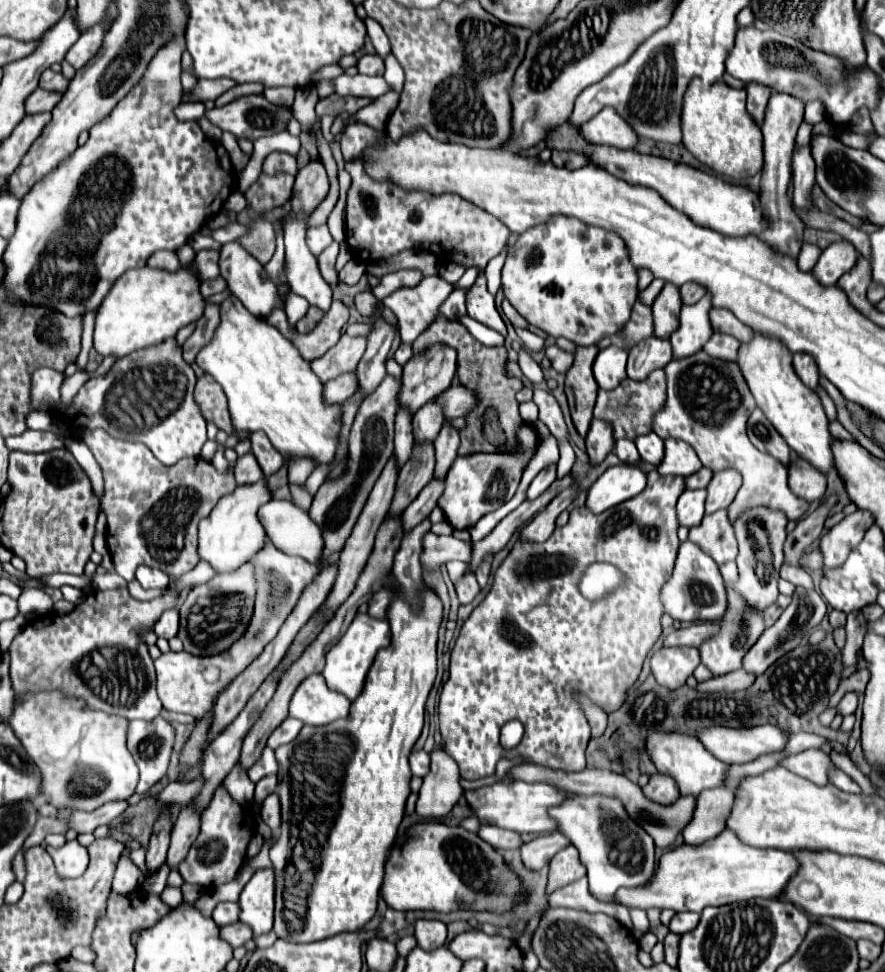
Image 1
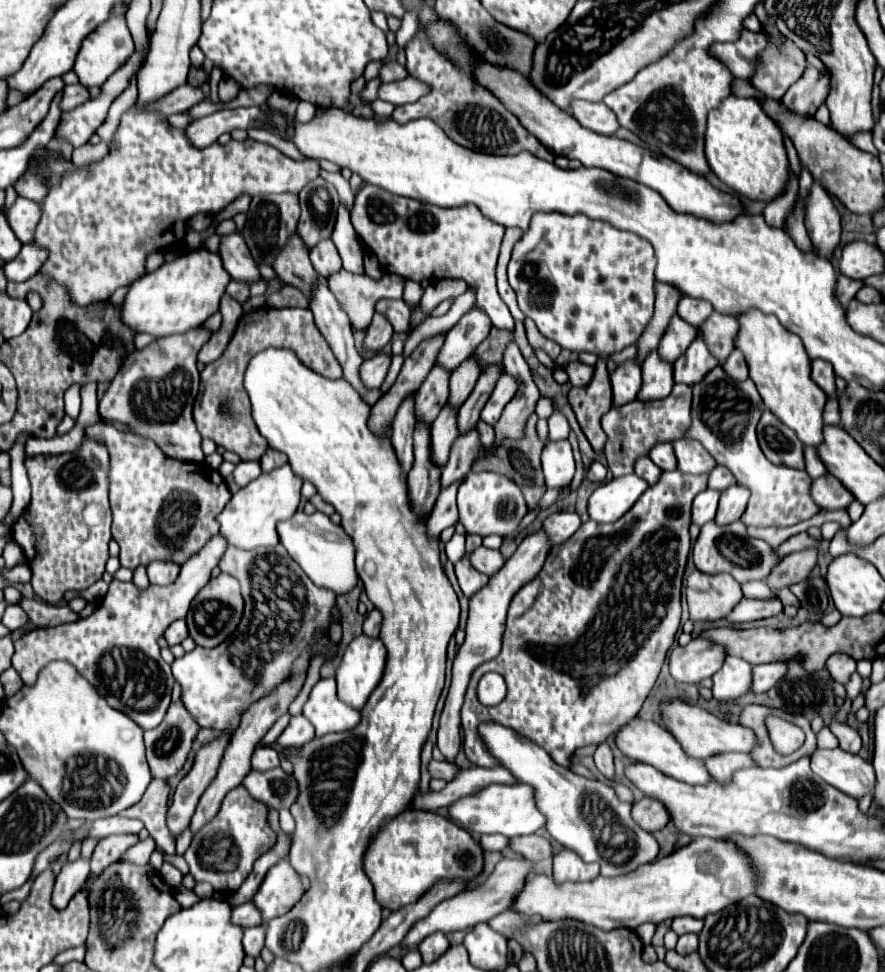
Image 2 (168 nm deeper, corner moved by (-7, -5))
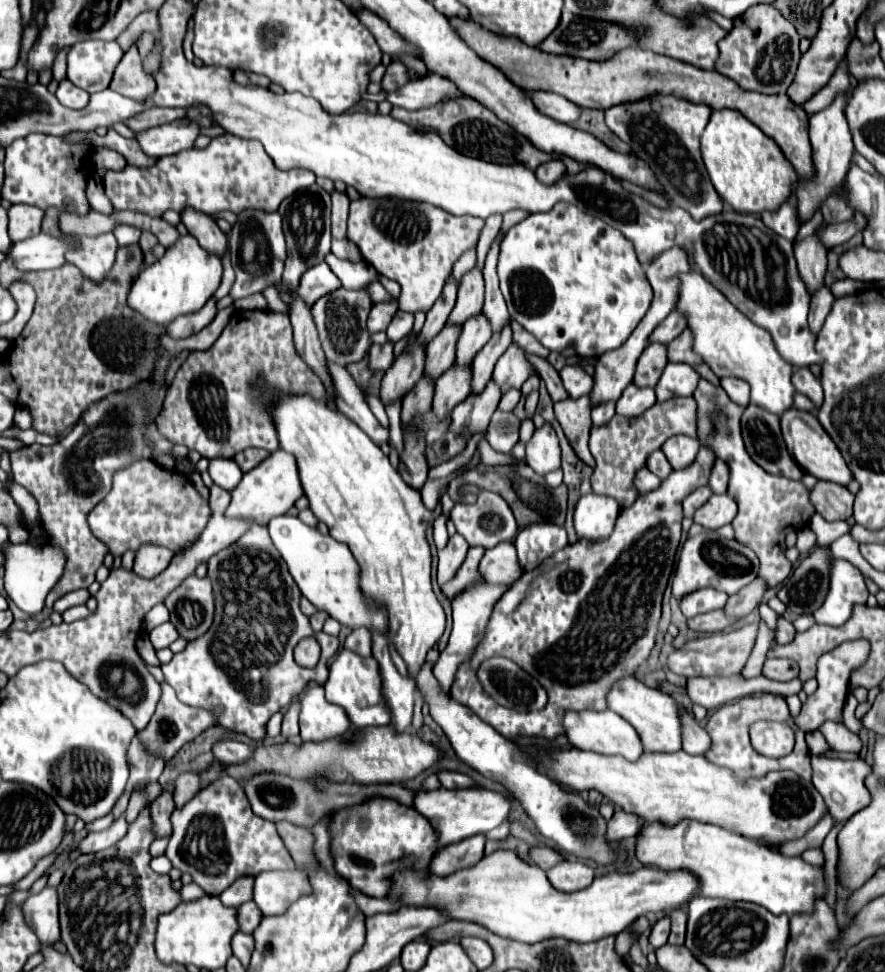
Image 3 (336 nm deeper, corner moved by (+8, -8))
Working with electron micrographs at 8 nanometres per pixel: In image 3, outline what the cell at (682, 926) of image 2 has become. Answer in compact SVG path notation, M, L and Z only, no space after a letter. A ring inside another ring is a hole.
M664 916L664 918L660 918L660 920L654 924L652 934L650 934L650 944L652 944L654 948L664 946L666 940L668 940L668 934L670 934L670 918Z

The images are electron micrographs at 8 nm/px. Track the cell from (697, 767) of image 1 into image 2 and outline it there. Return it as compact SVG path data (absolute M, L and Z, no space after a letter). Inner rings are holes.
M631 719L627 725L623 725L617 733L615 733L615 743L619 747L619 751L623 755L627 755L633 761L641 761L647 765L653 765L655 769L659 769L661 773L675 777L679 781L691 783L691 785L703 785L709 781L709 773L703 765L703 761L687 757L681 749L681 745L677 743L675 737L671 737L671 733L667 729L663 729L661 725L657 725L655 721L643 721L643 719Z

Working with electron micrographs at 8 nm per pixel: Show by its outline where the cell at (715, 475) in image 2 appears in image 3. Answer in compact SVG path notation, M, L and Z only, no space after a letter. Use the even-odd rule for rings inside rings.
M722 460L714 462L708 486L710 486L710 490L714 494L724 494L726 492L726 486L728 486L728 466Z

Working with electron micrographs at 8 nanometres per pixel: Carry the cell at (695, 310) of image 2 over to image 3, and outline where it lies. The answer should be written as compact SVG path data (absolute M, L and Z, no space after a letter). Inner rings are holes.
M672 310L670 316L668 316L664 322L660 322L658 328L652 332L650 342L662 342L662 344L668 344L668 342L674 340L686 326L688 326L686 316L684 316L680 310Z

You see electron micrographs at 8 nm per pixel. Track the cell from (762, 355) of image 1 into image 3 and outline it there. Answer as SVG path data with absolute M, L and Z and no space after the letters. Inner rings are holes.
M680 274L678 304L694 334L694 352L704 358L716 376L736 376L750 384L750 404L766 408L780 416L794 406L796 388L792 384L794 366L790 366L774 348L768 330L752 324L720 290L712 288L700 274Z

